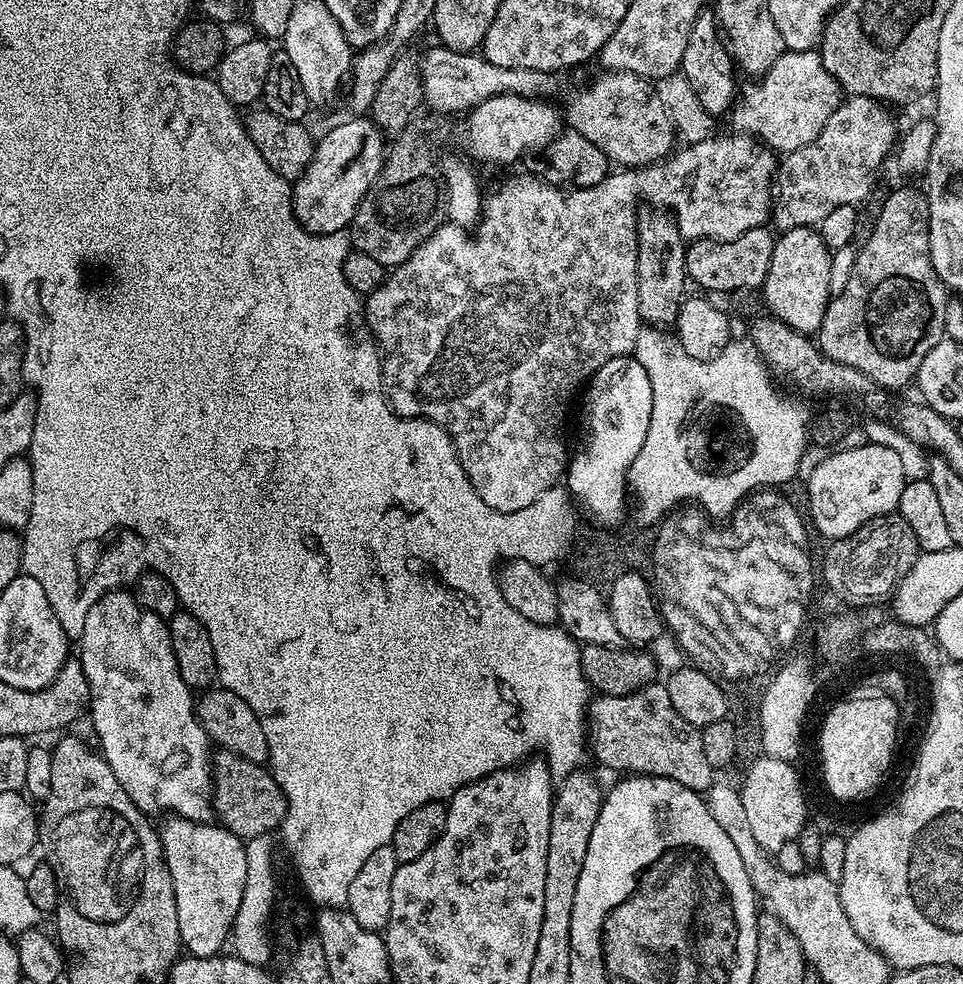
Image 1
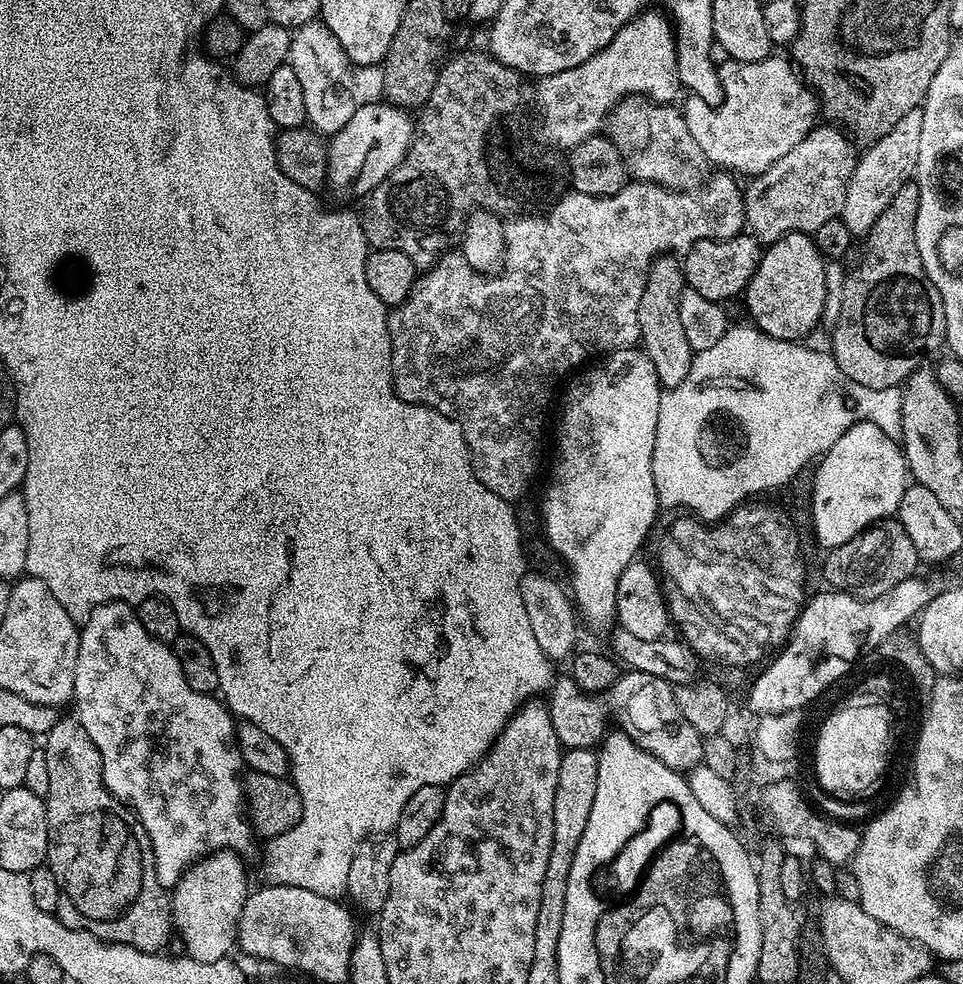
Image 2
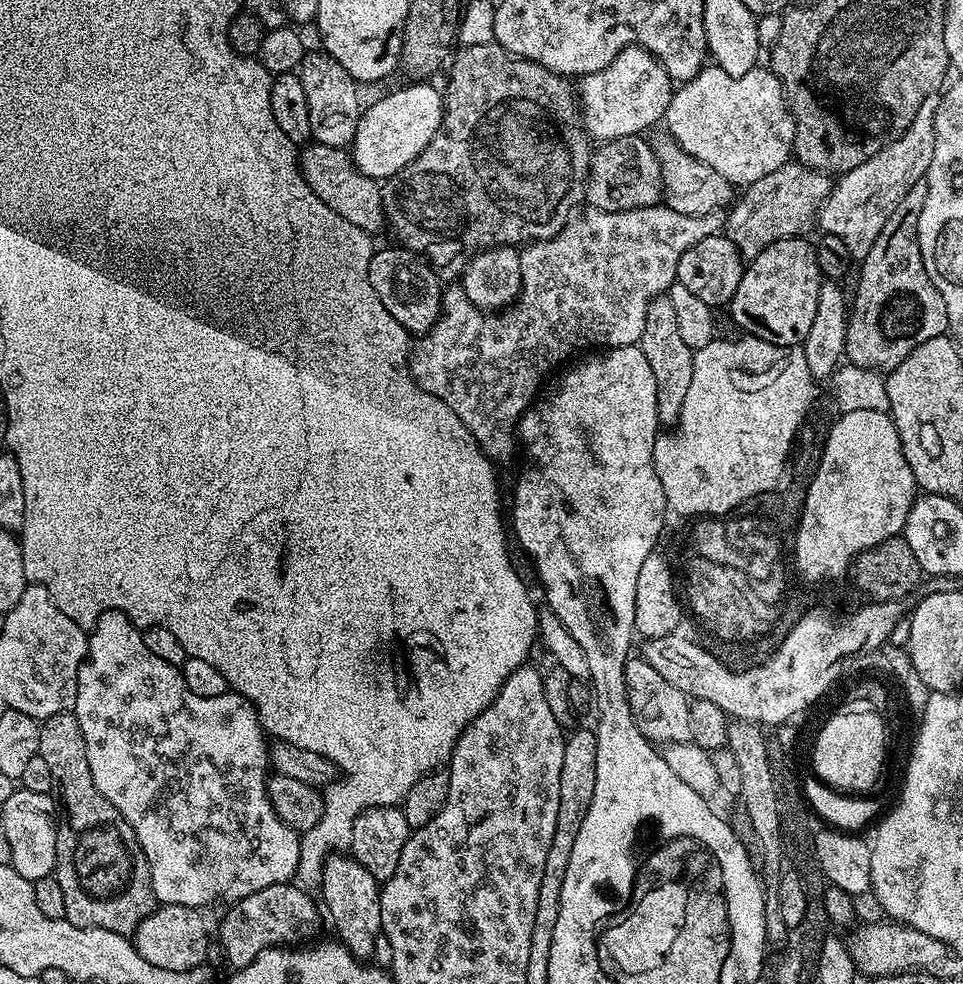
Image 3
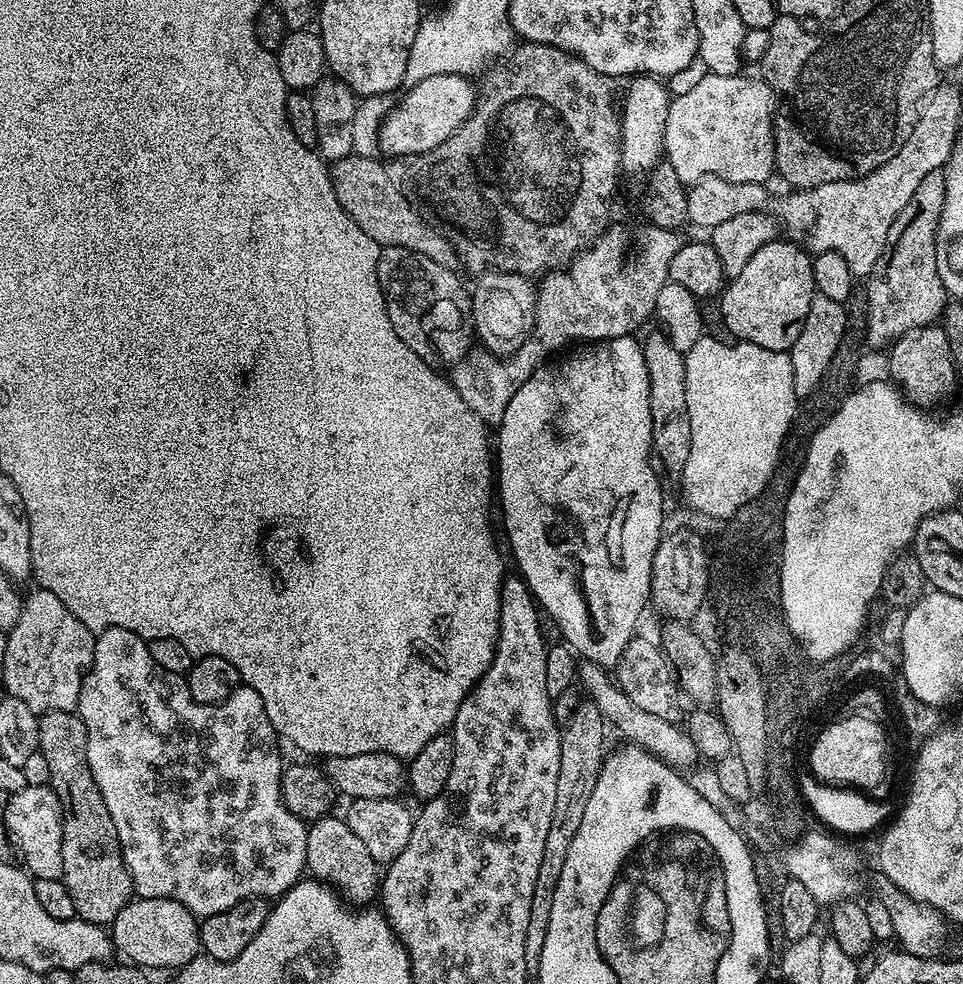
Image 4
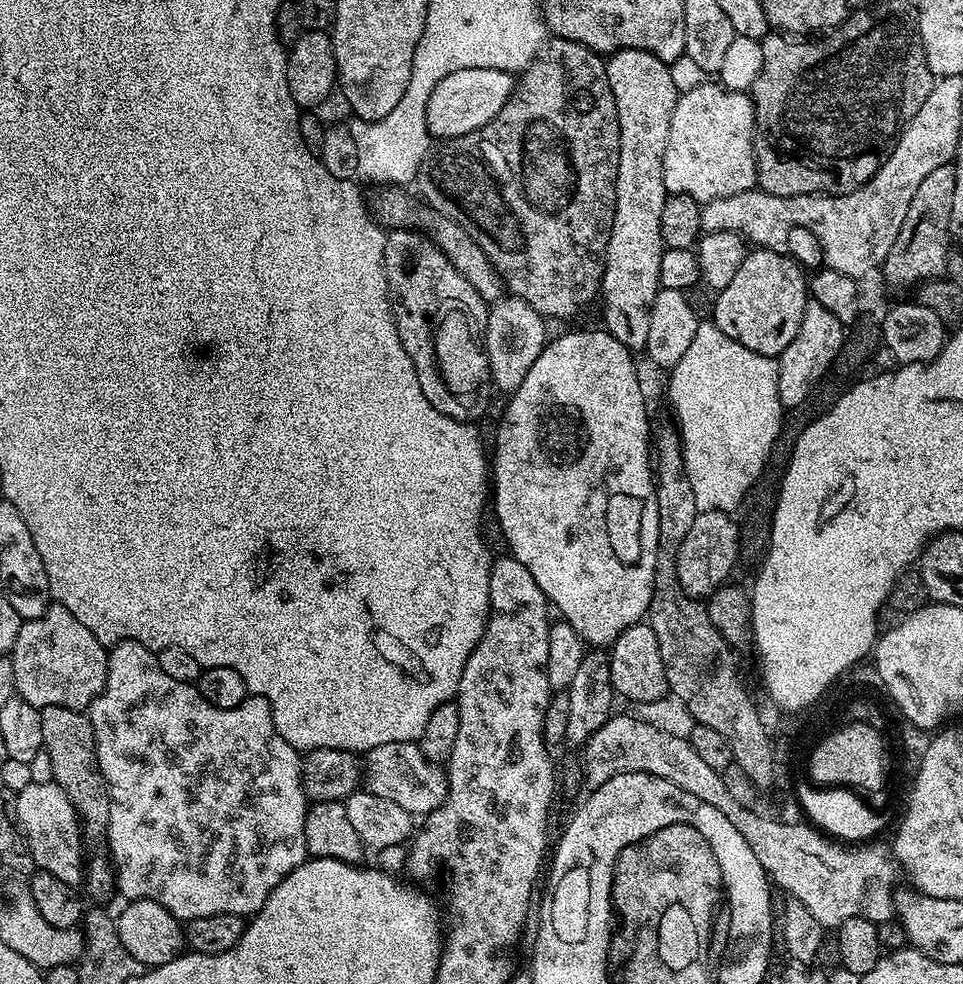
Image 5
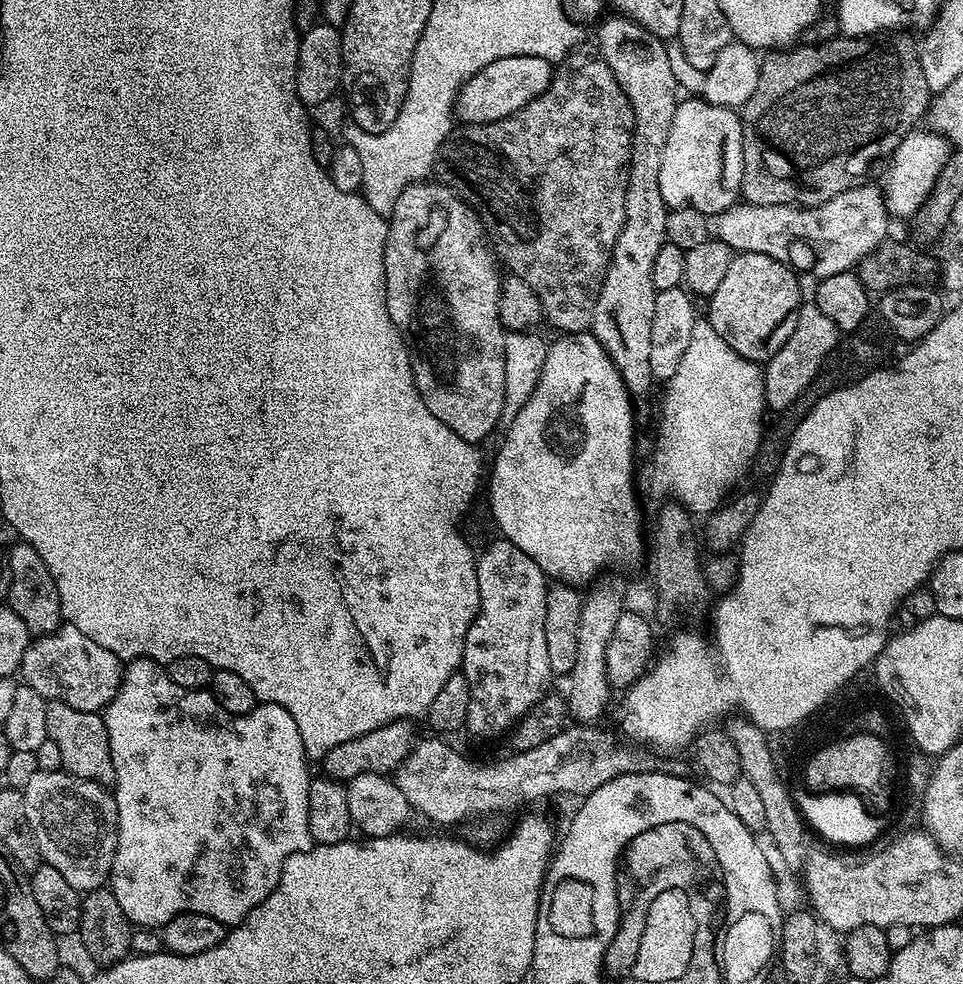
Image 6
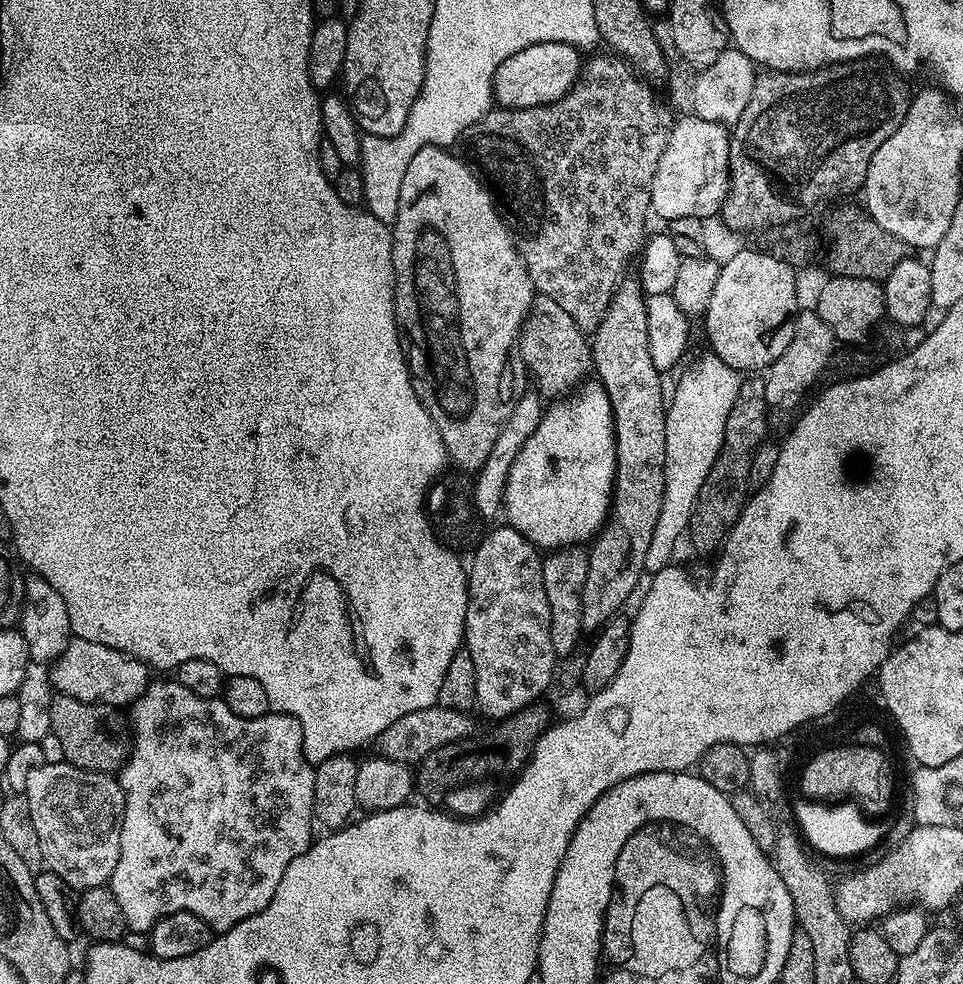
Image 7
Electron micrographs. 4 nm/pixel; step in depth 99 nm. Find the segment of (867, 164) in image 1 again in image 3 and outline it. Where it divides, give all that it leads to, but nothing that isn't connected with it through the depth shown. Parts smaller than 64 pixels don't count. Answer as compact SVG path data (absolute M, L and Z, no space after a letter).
M789 162L778 166L766 174L766 178L758 178L758 182L747 185L744 192L727 209L726 234L734 246L738 246L745 261L752 260L766 246L791 236L803 237L808 227L817 223L820 207L832 193L834 180L827 172L819 172L799 162Z

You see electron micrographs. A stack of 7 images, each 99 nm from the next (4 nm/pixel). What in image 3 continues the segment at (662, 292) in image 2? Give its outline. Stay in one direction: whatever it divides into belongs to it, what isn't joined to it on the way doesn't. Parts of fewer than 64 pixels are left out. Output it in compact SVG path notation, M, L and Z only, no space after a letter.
M667 294L655 296L646 310L646 327L642 330L642 338L638 347L646 354L646 362L650 362L650 371L654 374L654 386L658 386L658 418L660 424L679 425L682 414L682 402L686 402L686 394L690 391L690 378L694 378L693 349L686 346L681 332L678 330L678 317L674 315L674 302L670 302Z

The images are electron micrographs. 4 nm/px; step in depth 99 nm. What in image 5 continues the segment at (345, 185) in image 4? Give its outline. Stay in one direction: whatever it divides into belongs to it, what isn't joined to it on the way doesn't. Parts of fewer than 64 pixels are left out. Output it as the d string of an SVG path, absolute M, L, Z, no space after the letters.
M384 186L378 192L380 193L373 200L371 197L370 200L370 211L376 217L377 224L388 230L412 229L427 234L435 240L437 246L442 250L442 254L446 254L446 258L450 258L450 262L462 274L462 278L466 278L466 282L470 282L470 286L474 286L474 290L478 290L478 294L485 304L491 306L505 295L504 282L496 273L496 268L490 262L490 258L486 258L486 254L482 254L482 246L478 246L478 242L474 242L474 238L470 238L470 234L466 234L466 230L462 230L462 226L458 226L458 222L450 222L450 218L441 216L440 213L419 199L411 200L404 193L407 191L403 187Z

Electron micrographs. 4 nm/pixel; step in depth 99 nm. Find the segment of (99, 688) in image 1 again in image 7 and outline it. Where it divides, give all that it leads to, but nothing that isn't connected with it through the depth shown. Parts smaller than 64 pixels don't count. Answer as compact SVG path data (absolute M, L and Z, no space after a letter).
M168 678L168 680L153 679L149 683L148 689L130 706L130 712L132 712L132 720L130 716L130 744L132 749L128 753L128 759L125 760L123 768L118 773L120 789L124 792L124 821L120 827L120 861L118 862L118 866L114 866L114 874L110 881L114 898L124 915L127 931L129 933L141 932L141 934L147 934L152 931L154 925L163 916L169 916L175 912L198 914L198 918L205 920L212 928L213 933L216 934L230 930L234 926L238 926L238 922L242 922L246 918L258 914L267 906L270 898L274 898L274 890L278 890L278 882L282 882L282 874L286 874L286 866L290 866L290 862L294 862L294 858L298 858L298 854L305 852L314 843L314 835L312 836L312 828L314 829L314 817L312 815L312 807L314 806L314 768L304 757L302 726L299 720L295 720L291 714L275 710L269 711L268 715L262 718L238 718L238 714L234 714L234 710L230 710L230 706L226 706L223 699L207 700L206 698L198 698L198 694L194 694L191 690L186 690L186 686L179 684L175 678Z

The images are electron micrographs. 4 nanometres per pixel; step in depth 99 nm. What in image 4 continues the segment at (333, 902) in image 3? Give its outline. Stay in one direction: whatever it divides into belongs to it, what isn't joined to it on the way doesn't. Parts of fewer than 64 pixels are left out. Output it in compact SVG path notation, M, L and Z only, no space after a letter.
M336 814L323 816L321 820L314 820L308 824L306 834L306 868L315 879L331 886L349 905L368 906L377 899L382 879L381 865L370 858L370 850L358 839L358 834L350 830L347 819L336 817Z

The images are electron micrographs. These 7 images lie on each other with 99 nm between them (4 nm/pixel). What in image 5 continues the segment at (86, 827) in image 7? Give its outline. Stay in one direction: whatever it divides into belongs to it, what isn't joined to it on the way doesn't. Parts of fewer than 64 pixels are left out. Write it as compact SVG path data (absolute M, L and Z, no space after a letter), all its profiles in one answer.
M55 782L32 783L16 793L16 821L20 823L20 830L24 833L39 871L54 874L54 878L62 878L62 882L73 886L83 881L86 855L80 849L80 818L76 815L76 807L70 802L68 795Z

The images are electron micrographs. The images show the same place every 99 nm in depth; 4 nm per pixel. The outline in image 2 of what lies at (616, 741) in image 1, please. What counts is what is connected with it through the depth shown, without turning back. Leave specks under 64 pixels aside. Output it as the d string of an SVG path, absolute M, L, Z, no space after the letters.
M625 671L623 674L617 675L614 683L605 692L599 694L584 692L574 682L571 674L557 675L552 681L552 687L546 693L546 703L550 714L550 722L554 726L554 734L558 734L561 745L565 749L595 749L609 731L608 720L613 720L616 723L613 725L619 731L625 732L642 750L646 750L651 756L658 758L658 762L670 766L678 773L687 774L703 761L704 737L698 734L698 730L694 730L694 726L690 726L690 722L686 722L682 710L678 710L673 685L662 678L654 678L654 674Z

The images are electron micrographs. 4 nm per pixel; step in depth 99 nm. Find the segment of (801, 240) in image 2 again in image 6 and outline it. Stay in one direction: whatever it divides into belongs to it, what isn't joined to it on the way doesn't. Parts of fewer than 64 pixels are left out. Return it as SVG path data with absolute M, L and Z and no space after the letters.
M741 252L733 255L730 270L726 270L718 290L707 301L706 319L722 334L730 350L747 360L767 362L794 333L795 323L789 321L801 303L799 278L789 265L766 254Z

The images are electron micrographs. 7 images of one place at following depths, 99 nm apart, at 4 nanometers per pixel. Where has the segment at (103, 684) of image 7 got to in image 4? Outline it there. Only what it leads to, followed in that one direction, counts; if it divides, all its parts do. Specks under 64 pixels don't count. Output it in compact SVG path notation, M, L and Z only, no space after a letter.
M36 586L29 596L23 597L18 614L18 622L8 629L6 635L6 664L2 669L4 675L4 689L7 695L14 698L22 698L30 710L38 714L45 712L76 712L76 703L82 690L84 675L92 666L94 658L94 646L96 645L96 636L86 627L50 590Z

